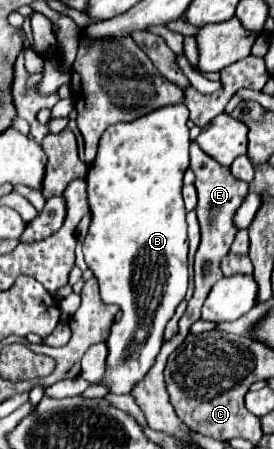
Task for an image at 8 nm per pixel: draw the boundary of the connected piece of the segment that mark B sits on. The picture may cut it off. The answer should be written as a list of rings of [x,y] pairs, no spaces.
[[[169,105],[169,107],[157,109],[157,111],[149,113],[149,115],[143,115],[137,121],[111,125],[103,133],[103,137],[99,141],[97,157],[95,157],[93,165],[89,167],[89,173],[87,173],[87,205],[89,205],[89,211],[91,211],[91,225],[89,225],[89,233],[87,233],[85,241],[83,241],[85,263],[93,271],[95,279],[99,281],[101,299],[119,305],[121,307],[121,313],[123,313],[121,321],[113,323],[113,327],[111,327],[111,335],[107,339],[107,349],[109,349],[107,369],[105,369],[103,379],[99,381],[99,385],[105,385],[109,389],[109,393],[115,393],[115,395],[127,395],[127,393],[131,393],[133,387],[135,387],[135,383],[139,383],[139,379],[143,379],[143,375],[147,375],[147,371],[155,365],[155,357],[159,355],[159,349],[163,345],[163,329],[165,329],[167,321],[175,315],[175,309],[183,301],[185,291],[187,291],[187,211],[185,205],[183,205],[183,195],[181,195],[183,173],[189,167],[189,145],[191,145],[187,119],[189,119],[189,111],[187,111],[185,105]]]

